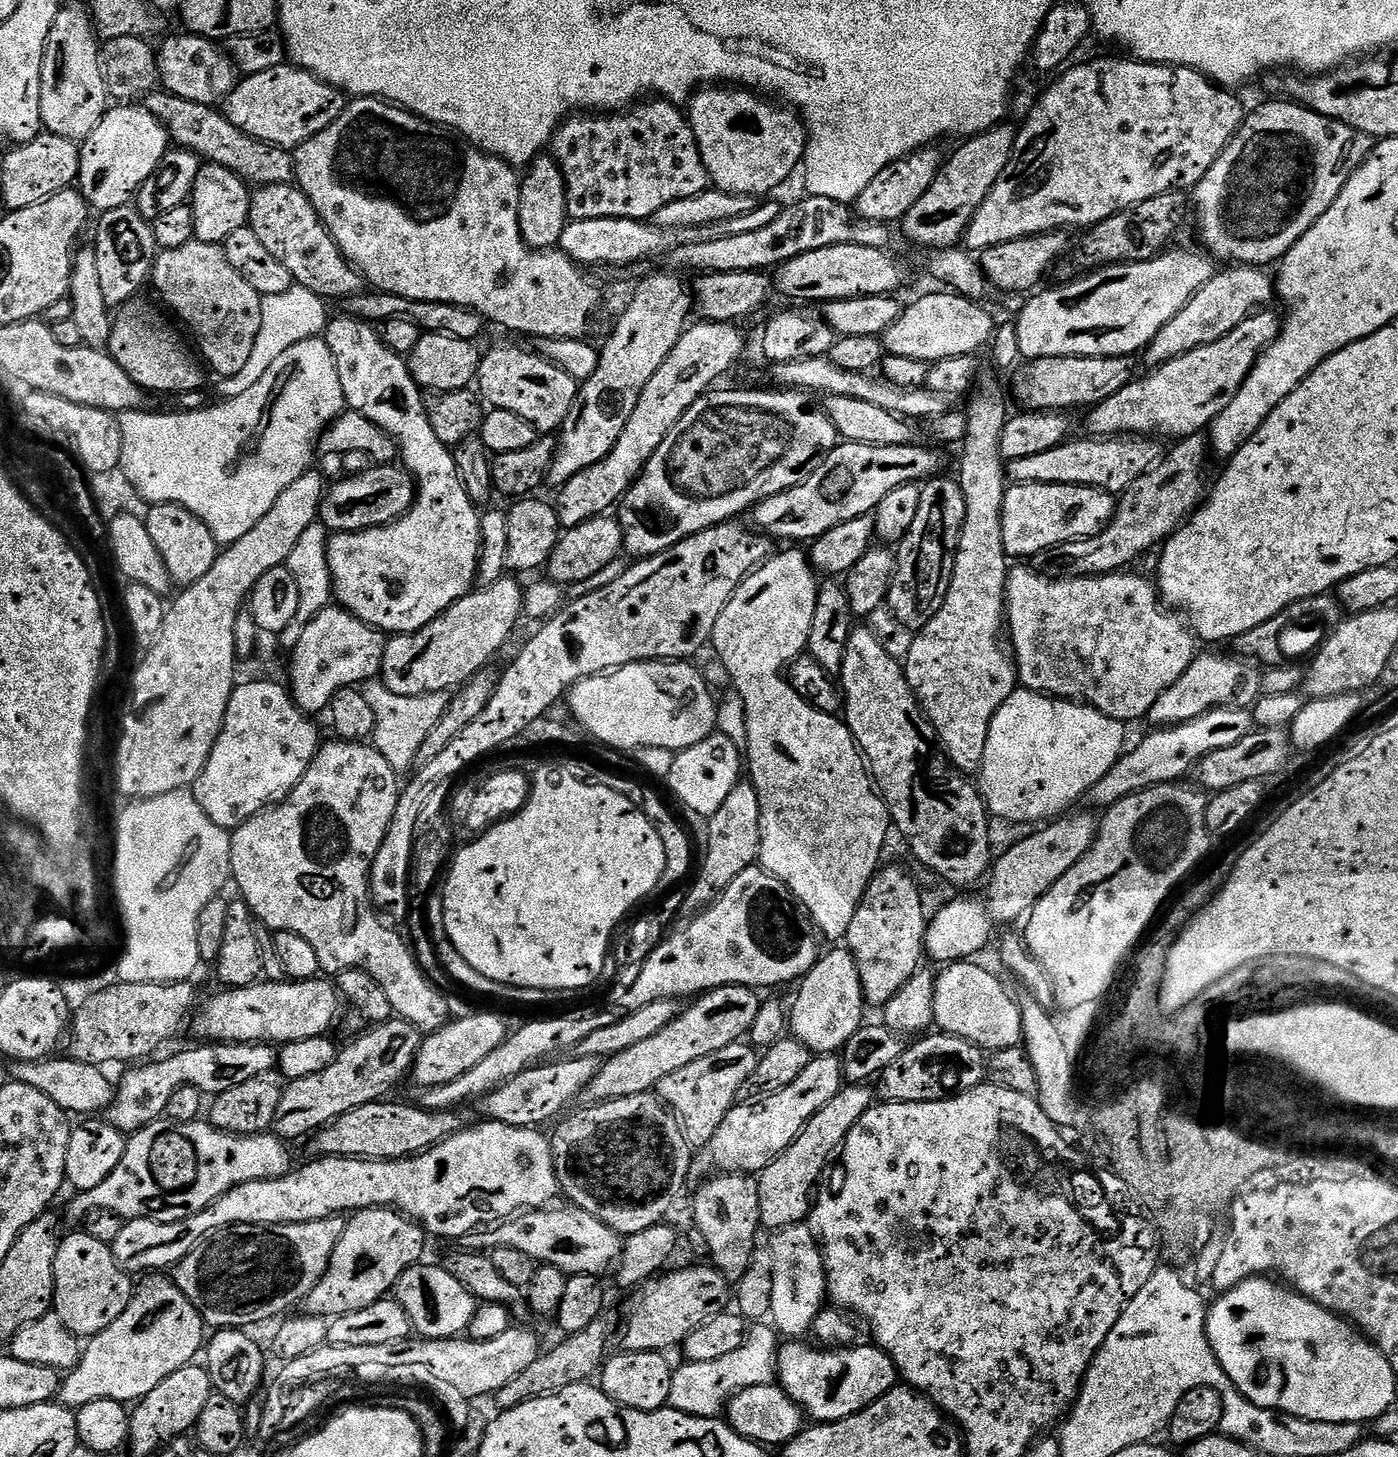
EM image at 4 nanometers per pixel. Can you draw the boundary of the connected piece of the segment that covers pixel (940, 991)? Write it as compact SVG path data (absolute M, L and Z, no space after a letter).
M953 962L939 969L934 986L934 1024L941 1032L966 1038L985 1053L1015 1048L1024 1039L1020 1004L980 962Z

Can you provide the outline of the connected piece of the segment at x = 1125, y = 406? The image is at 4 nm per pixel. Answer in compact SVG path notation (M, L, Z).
M1257 310L1247 316L1230 334L1153 367L1149 376L1133 378L1118 394L1110 394L1101 404L1087 409L1088 432L1092 438L1110 436L1146 436L1183 438L1203 433L1212 419L1238 394L1246 374L1261 352L1274 343L1280 333L1282 320L1272 310Z

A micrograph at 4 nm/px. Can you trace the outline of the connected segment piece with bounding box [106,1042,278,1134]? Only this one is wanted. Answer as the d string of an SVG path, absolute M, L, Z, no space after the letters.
M204 1042L196 1047L200 1048L168 1056L161 1064L145 1063L143 1066L129 1067L132 1069L121 1078L120 1084L118 1080L115 1085L112 1102L106 1109L108 1123L113 1124L119 1132L131 1134L161 1119L166 1110L166 1102L170 1102L170 1094L182 1086L189 1084L209 1097L214 1097L239 1086L241 1082L250 1082L254 1074L266 1074L266 1070L276 1068L278 1064L277 1049L270 1044Z

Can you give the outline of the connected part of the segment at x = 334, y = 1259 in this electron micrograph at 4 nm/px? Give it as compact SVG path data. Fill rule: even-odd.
M393 1207L361 1208L351 1213L338 1246L334 1246L328 1268L308 1291L307 1311L313 1316L335 1318L374 1306L374 1302L385 1299L395 1289L404 1271L425 1259L424 1240L423 1227Z

